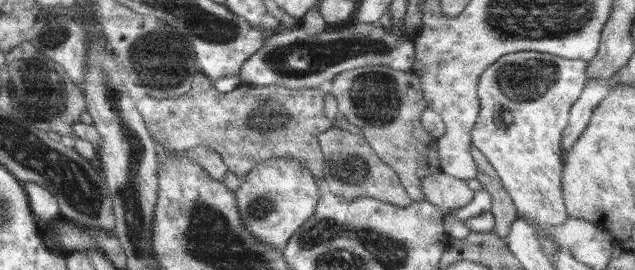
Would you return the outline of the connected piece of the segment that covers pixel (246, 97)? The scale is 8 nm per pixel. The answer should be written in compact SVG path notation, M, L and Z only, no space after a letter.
M198 71L187 93L179 95L179 97L172 97L170 94L168 94L168 96L163 99L145 96L137 101L136 108L139 110L139 112L141 112L141 116L143 116L143 121L149 130L150 136L158 147L167 148L175 152L183 152L185 150L190 150L191 148L196 148L197 146L211 148L221 155L223 162L227 164L227 170L232 171L241 180L244 179L247 173L249 173L251 169L255 167L255 165L263 162L267 164L267 161L271 160L271 158L291 158L291 160L299 162L301 166L305 166L305 168L309 168L309 170L313 172L317 185L319 185L318 180L322 180L324 178L323 170L325 157L323 157L321 146L319 145L319 140L317 137L319 133L327 131L332 126L331 121L329 121L329 118L327 115L325 115L325 88L303 88L296 90L287 89L285 86L253 86L249 85L248 83L241 83L237 89L234 89L229 93L221 93L215 89L215 86L213 86L213 81L210 78L203 74L203 72Z

